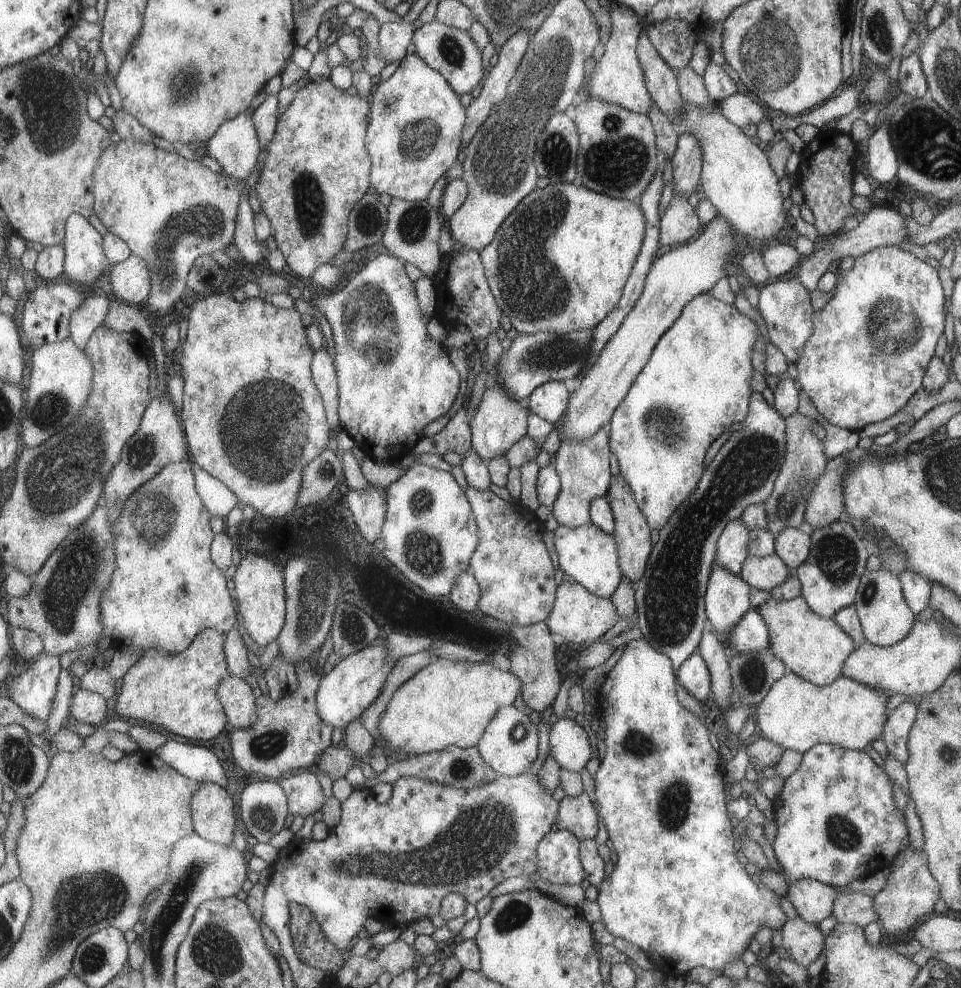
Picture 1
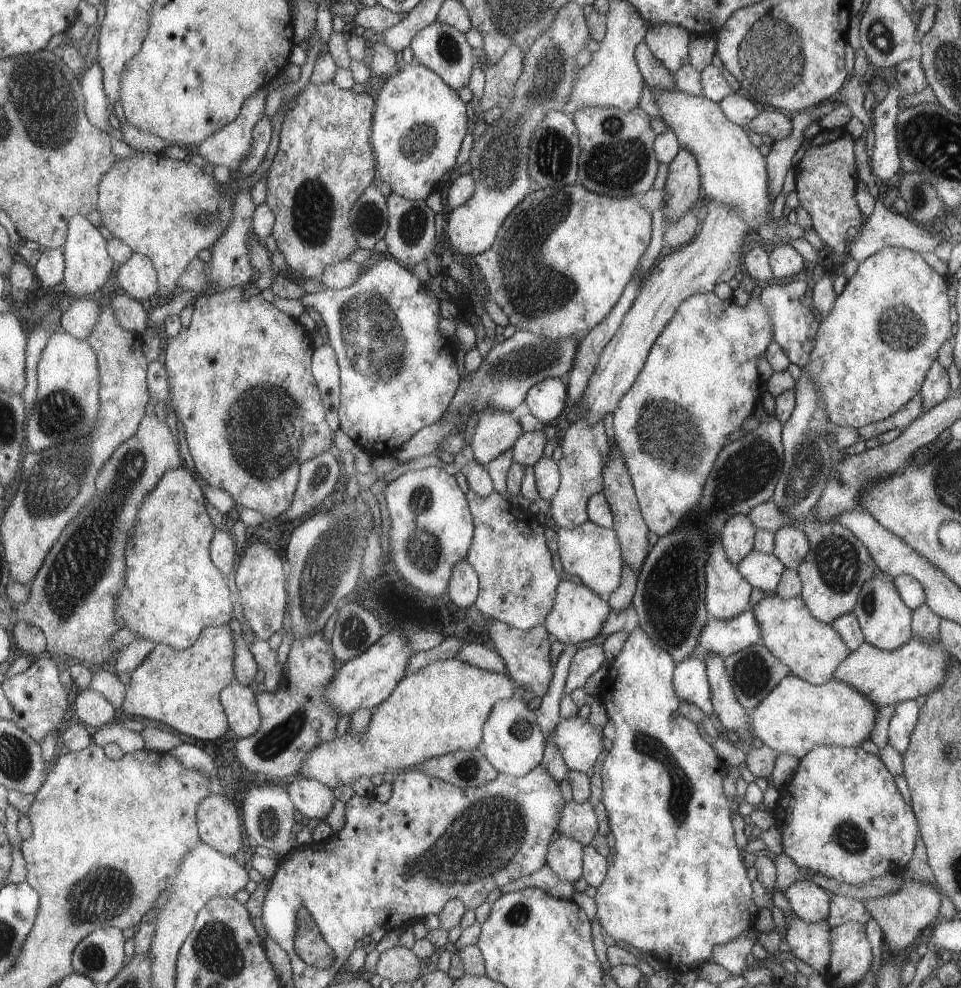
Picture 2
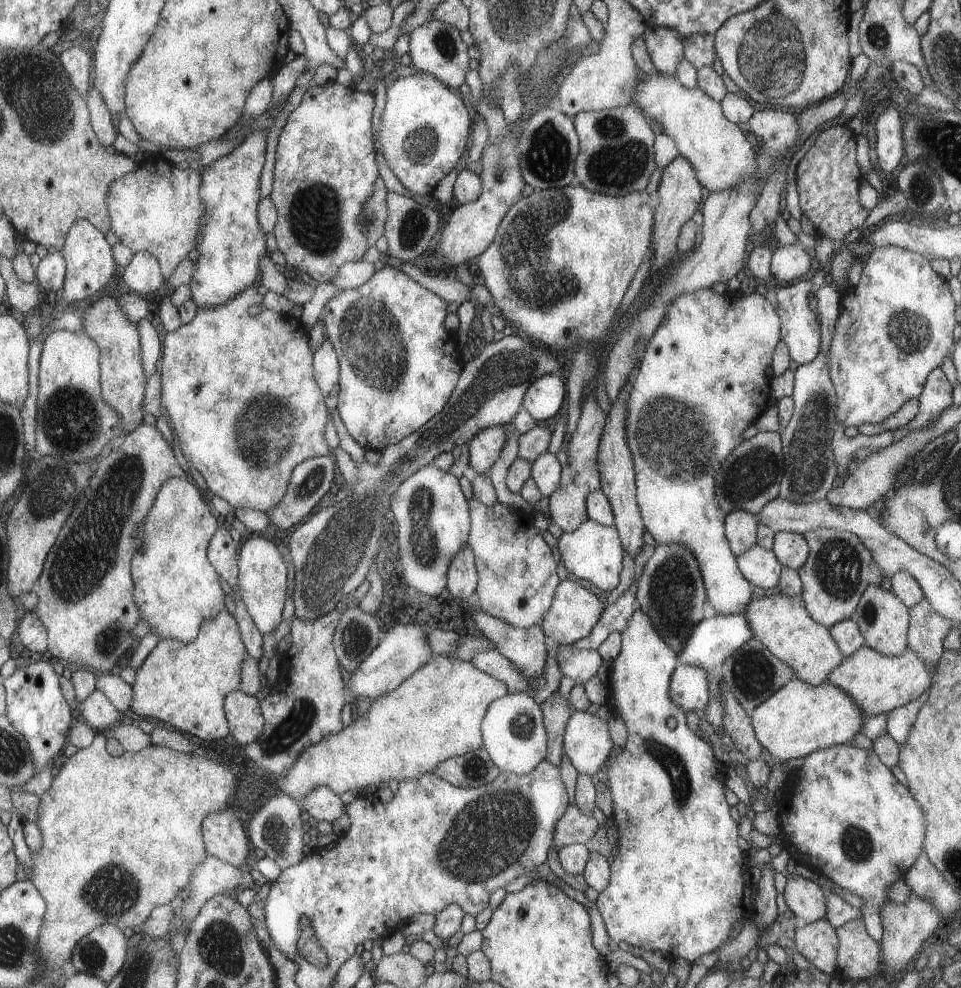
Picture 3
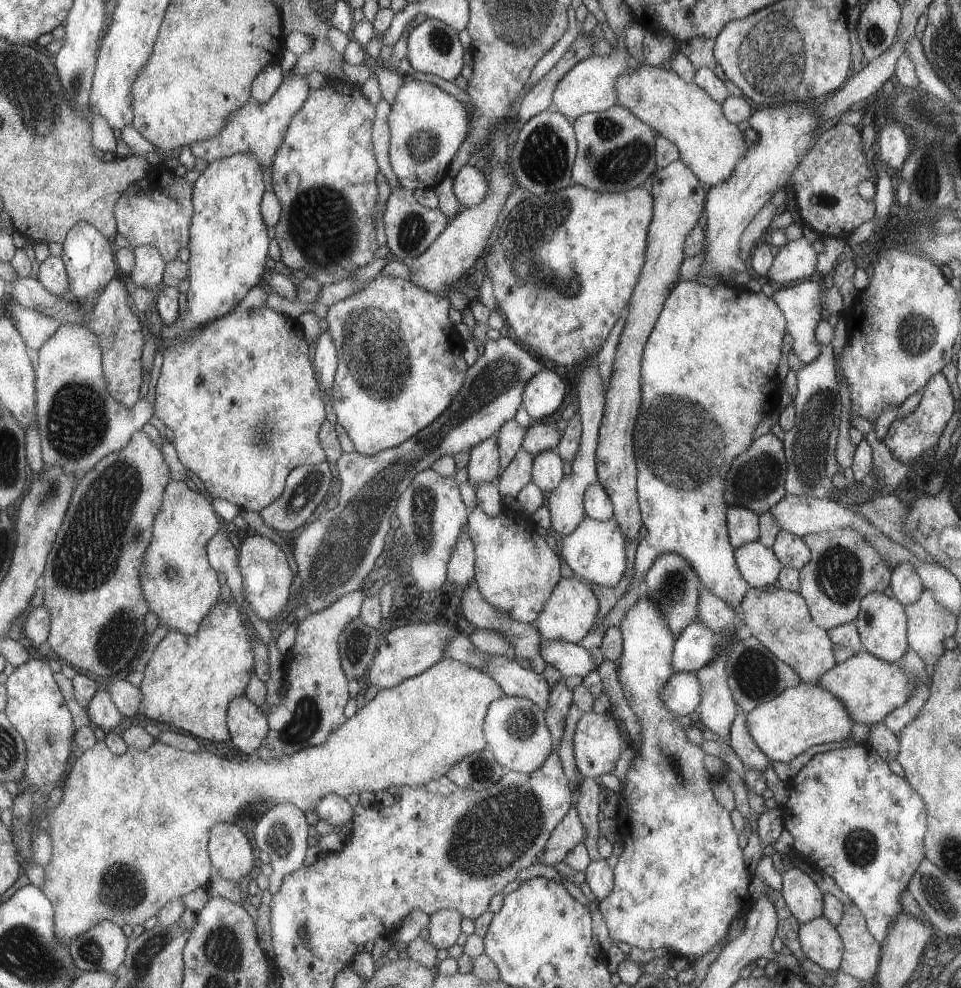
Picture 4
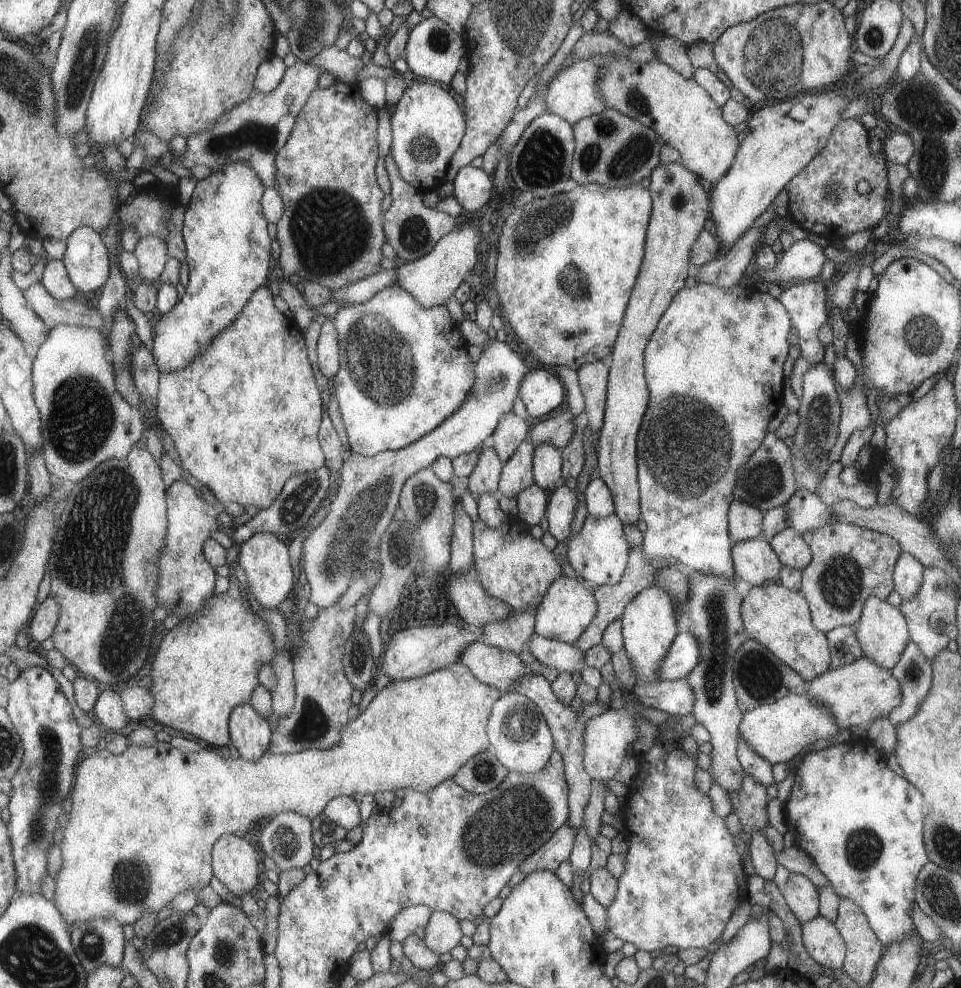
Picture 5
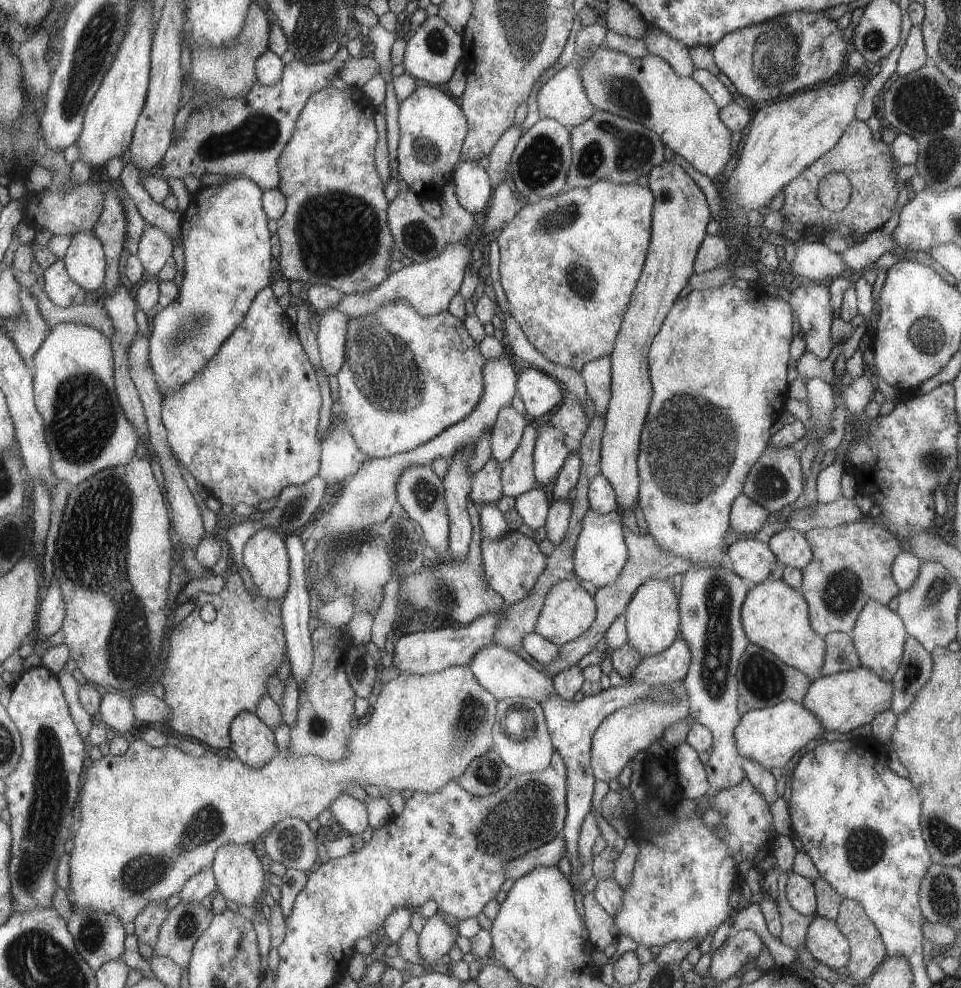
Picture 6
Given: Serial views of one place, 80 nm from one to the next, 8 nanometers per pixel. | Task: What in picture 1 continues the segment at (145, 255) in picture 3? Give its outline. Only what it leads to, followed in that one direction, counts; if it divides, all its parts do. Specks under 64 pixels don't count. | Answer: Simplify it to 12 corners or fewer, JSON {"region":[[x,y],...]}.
{"region":[[132,254],[110,271],[117,298],[143,306],[152,293],[152,270]]}

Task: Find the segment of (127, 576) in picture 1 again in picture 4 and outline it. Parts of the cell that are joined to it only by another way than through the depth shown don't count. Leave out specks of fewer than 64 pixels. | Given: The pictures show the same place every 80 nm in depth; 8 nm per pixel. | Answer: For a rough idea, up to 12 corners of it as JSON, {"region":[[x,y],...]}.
{"region":[[171,481],[145,559],[159,625],[194,635],[221,601],[210,499]]}

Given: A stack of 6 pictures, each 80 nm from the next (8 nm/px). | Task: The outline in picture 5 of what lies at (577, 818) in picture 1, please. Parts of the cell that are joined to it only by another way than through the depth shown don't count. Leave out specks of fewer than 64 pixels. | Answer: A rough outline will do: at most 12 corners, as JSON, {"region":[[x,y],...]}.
{"region":[[566,821],[521,862],[525,875],[568,860],[579,828]]}

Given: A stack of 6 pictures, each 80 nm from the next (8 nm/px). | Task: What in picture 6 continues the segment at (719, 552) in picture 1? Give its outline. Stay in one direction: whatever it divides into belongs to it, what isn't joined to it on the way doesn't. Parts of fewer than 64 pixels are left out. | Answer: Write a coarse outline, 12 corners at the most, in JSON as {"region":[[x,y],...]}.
{"region":[[745,493],[732,502],[728,526],[748,535],[760,530],[767,510]]}

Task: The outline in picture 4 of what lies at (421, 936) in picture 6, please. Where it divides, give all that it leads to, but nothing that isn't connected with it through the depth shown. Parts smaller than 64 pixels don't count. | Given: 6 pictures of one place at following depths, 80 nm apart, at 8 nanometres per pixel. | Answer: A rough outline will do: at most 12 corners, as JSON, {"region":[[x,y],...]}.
{"region":[[439,909],[428,915],[428,940],[437,950],[459,936],[461,914]]}

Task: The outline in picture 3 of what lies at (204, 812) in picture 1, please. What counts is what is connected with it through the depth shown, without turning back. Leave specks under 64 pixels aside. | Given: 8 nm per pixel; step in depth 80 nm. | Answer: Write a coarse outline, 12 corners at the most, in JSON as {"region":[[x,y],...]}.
{"region":[[233,808],[204,820],[209,855],[252,863],[247,832]]}

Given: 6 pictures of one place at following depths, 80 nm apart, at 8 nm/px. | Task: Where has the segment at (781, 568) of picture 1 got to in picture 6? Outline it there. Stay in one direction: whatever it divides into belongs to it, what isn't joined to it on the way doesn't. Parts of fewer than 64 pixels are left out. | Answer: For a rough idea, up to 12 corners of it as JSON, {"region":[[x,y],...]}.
{"region":[[736,540],[726,548],[731,570],[750,586],[768,578],[768,543]]}

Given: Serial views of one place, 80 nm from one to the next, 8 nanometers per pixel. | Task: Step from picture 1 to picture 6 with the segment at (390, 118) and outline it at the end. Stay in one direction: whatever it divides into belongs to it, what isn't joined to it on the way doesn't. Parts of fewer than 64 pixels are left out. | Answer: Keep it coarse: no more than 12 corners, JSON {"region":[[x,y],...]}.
{"region":[[441,90],[398,106],[398,177],[420,198],[451,184],[467,118]]}

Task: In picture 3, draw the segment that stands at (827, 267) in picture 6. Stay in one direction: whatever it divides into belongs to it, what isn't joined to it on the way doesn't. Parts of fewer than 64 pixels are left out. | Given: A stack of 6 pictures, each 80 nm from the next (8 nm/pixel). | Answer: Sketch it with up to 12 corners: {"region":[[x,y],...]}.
{"region":[[798,241],[770,256],[770,278],[791,282],[811,266]]}

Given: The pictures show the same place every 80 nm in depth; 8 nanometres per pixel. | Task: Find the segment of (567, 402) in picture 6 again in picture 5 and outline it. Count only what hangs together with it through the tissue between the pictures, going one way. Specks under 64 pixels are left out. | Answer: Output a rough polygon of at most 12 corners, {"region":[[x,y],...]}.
{"region":[[571,414],[537,422],[526,437],[537,448],[561,449],[573,437]]}

